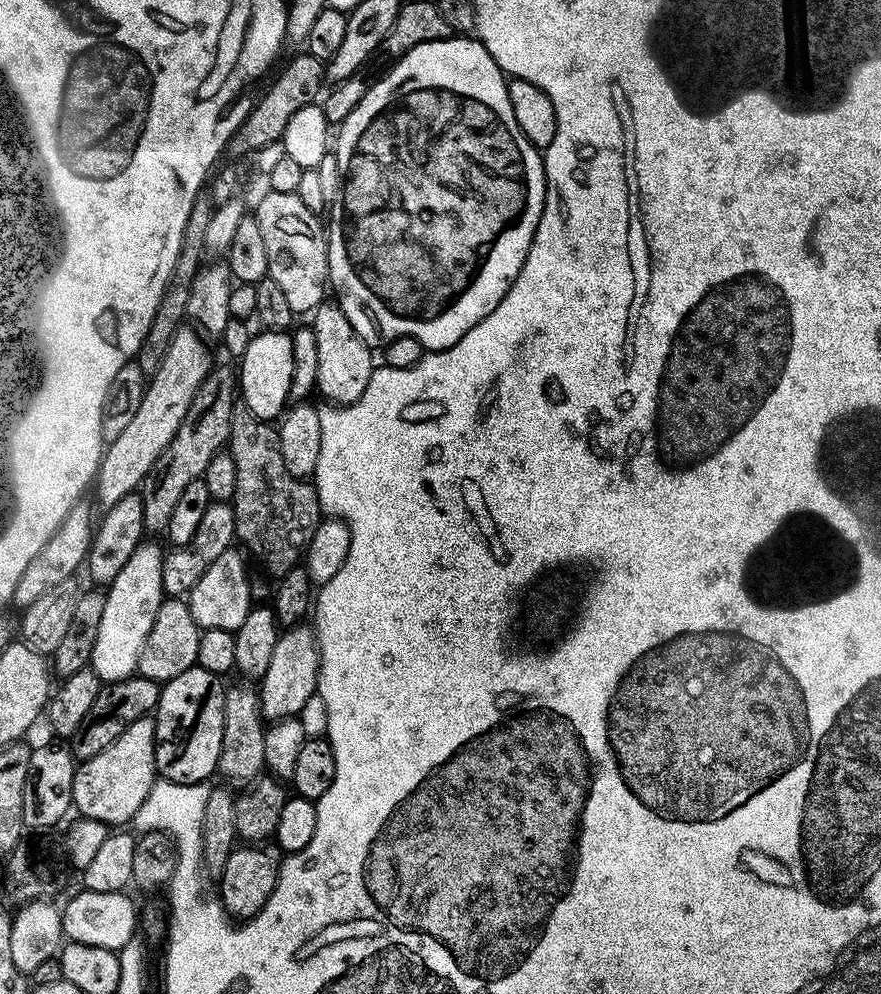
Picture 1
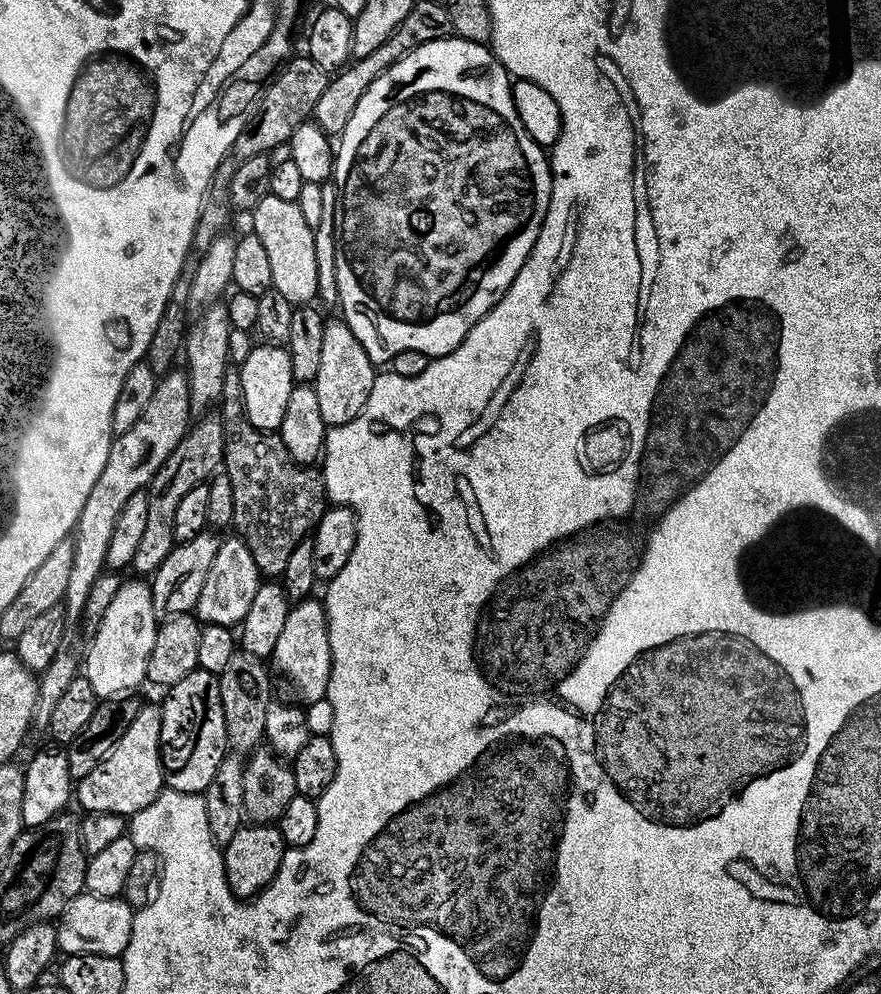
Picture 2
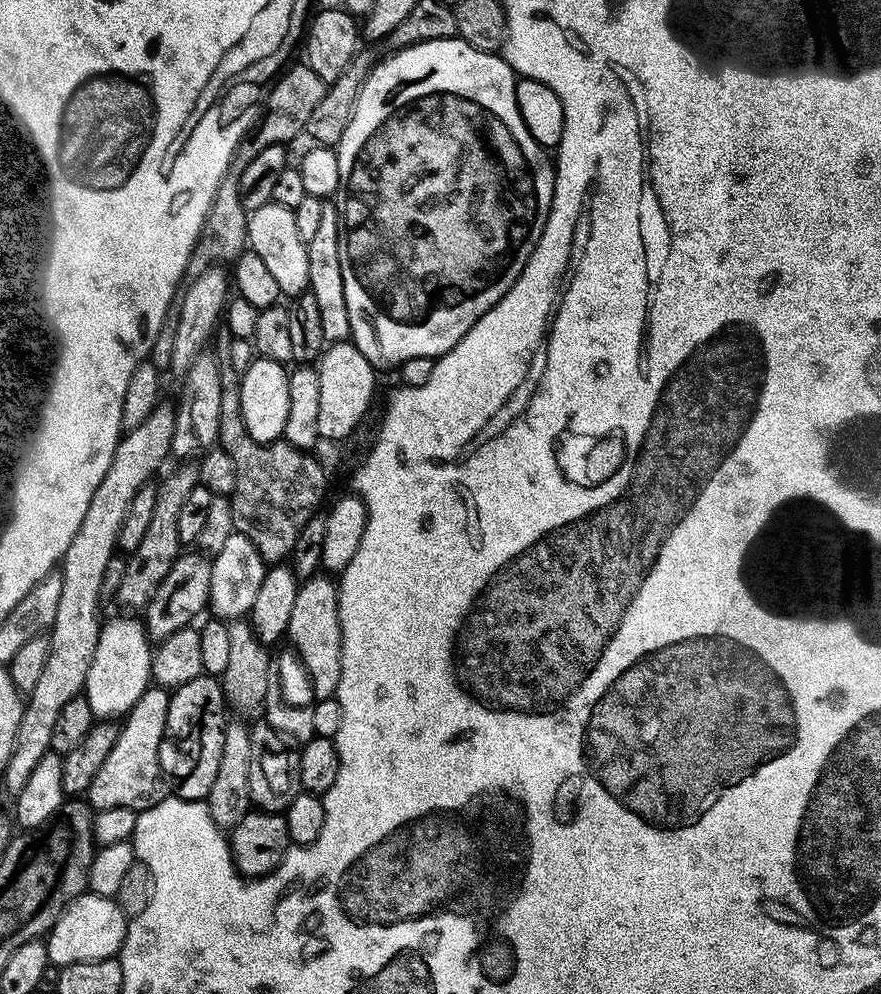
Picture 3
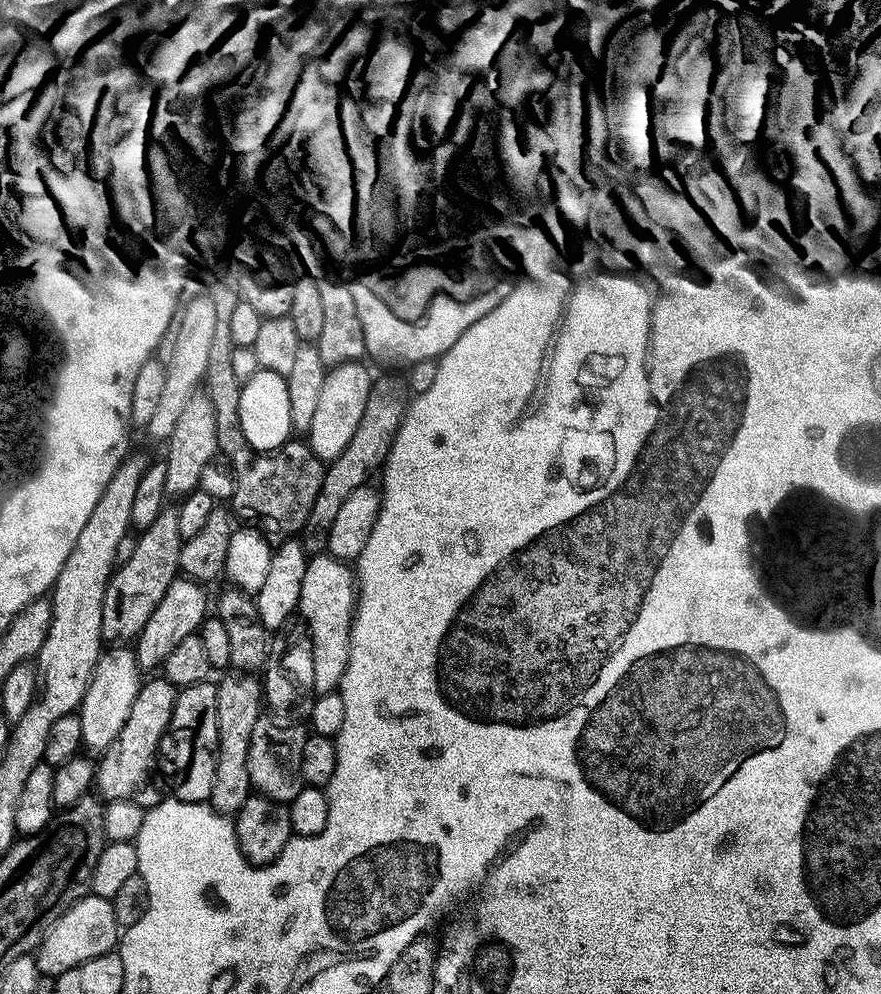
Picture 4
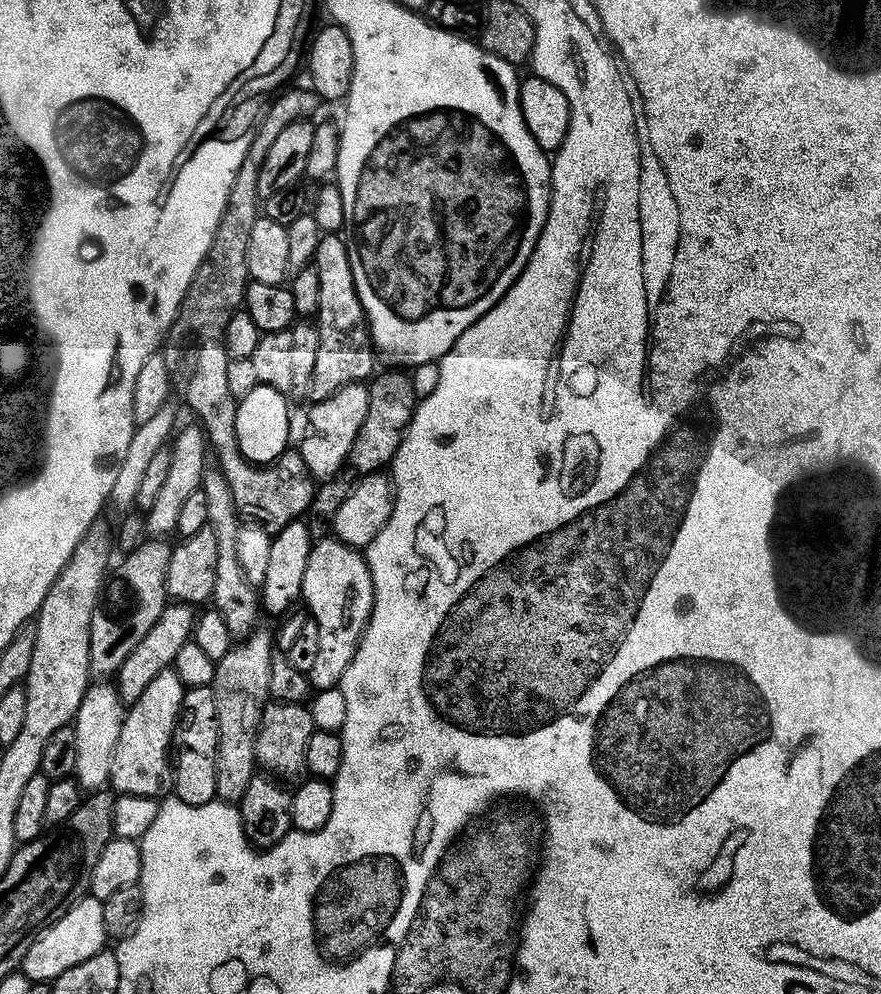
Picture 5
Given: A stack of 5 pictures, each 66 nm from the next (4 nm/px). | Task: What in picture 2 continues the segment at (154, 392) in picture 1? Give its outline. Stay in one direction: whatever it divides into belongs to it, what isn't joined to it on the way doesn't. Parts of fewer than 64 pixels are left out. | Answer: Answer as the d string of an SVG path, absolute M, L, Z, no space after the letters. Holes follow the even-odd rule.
M172 370L157 379L154 394L150 394L150 403L146 410L142 410L142 418L138 418L130 430L119 433L113 439L106 466L102 466L102 474L98 474L98 482L94 482L94 490L90 490L90 498L86 498L82 506L82 514L70 540L72 565L62 601L62 607L69 617L82 616L90 586L105 571L106 546L110 546L110 534L114 534L114 522L118 522L122 506L126 506L130 494L147 489L154 474L158 474L162 462L170 458L174 446L178 446L181 438L188 433L191 416L188 377L183 371Z

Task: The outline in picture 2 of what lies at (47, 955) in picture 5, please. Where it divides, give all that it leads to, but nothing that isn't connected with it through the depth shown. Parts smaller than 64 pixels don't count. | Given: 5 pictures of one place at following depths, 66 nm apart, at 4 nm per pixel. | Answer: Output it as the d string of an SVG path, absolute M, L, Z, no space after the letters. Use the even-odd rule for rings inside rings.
M87 894L76 896L58 918L56 947L61 953L70 956L102 954L123 957L126 946L130 942L133 915L134 909L123 898Z

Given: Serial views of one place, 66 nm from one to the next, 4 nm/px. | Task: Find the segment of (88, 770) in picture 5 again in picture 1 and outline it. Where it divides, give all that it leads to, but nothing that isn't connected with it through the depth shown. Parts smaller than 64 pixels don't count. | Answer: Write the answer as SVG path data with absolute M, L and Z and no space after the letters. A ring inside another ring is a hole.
M140 543L138 550L130 554L130 562L126 562L126 566L118 570L118 578L114 578L114 582L106 588L102 620L99 623L98 638L94 641L90 663L90 667L104 682L127 680L139 669L140 655L150 634L150 626L154 626L154 618L166 599L162 586L165 553L160 552L158 545L148 543Z

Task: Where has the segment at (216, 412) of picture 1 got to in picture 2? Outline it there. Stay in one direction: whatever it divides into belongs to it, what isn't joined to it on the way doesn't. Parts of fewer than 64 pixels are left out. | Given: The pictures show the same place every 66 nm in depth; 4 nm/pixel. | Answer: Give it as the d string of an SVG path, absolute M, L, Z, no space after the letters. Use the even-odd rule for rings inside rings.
M201 415L189 427L188 433L181 438L178 446L174 446L170 458L162 462L158 474L154 474L154 478L148 483L146 527L141 540L138 541L138 550L132 559L133 569L137 568L140 572L151 574L158 570L158 566L162 566L166 554L170 554L170 550L178 543L174 534L174 517L183 496L189 490L194 490L194 486L211 481L214 473L221 467L224 459L224 422L219 415L210 415Z

